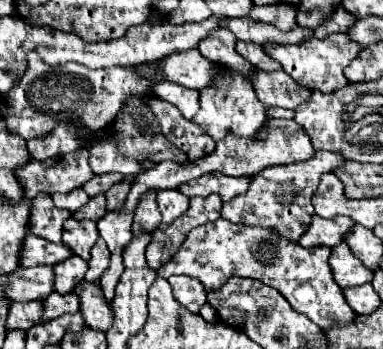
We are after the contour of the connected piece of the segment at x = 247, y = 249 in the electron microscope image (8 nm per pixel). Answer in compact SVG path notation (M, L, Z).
M219 218L191 230L173 258L157 270L157 276L169 278L185 274L203 282L205 290L217 290L231 276L261 280L263 284L279 290L293 310L307 316L321 330L327 330L333 326L347 326L355 318L355 312L347 306L339 284L331 278L327 262L329 254L329 246L303 248L297 242L279 238L273 230L263 230L259 226L235 226L233 222Z

